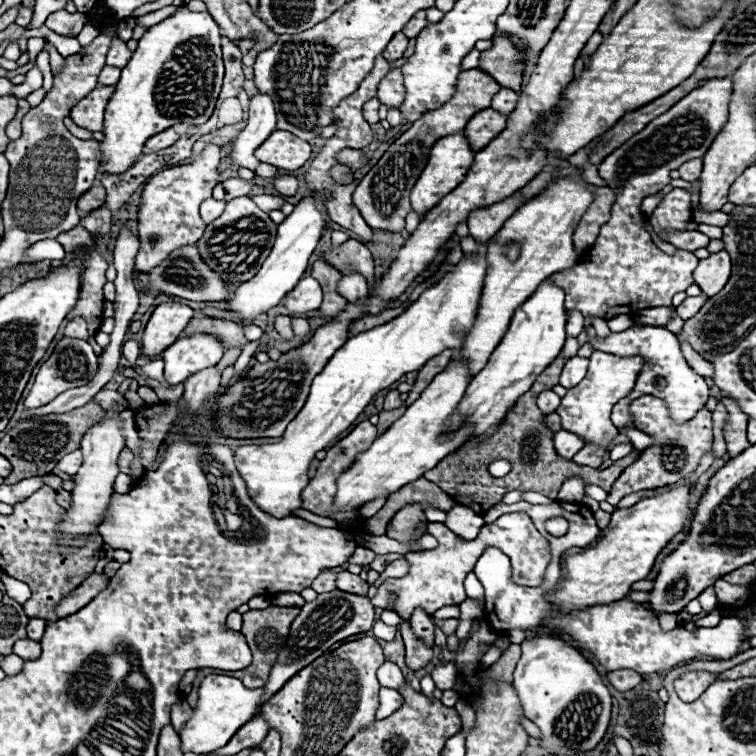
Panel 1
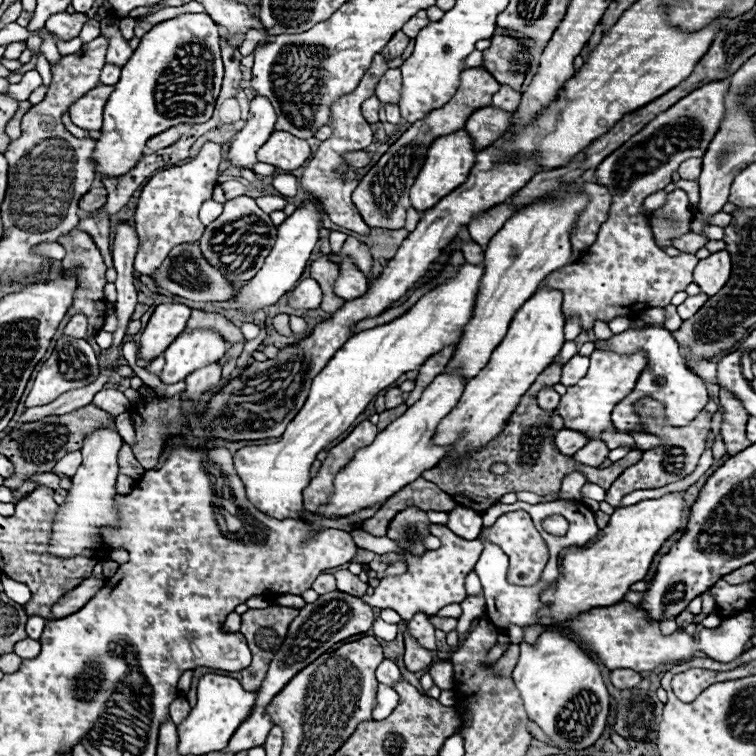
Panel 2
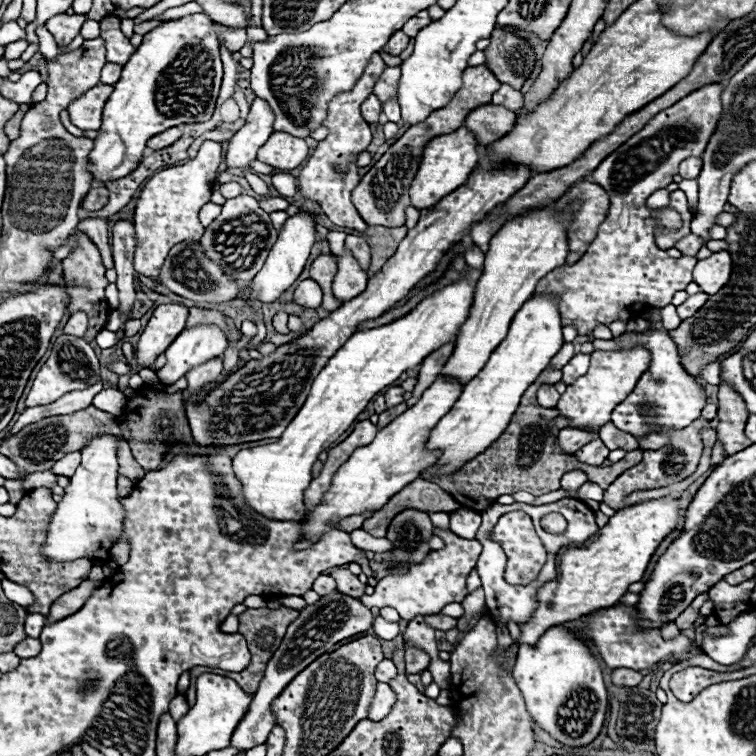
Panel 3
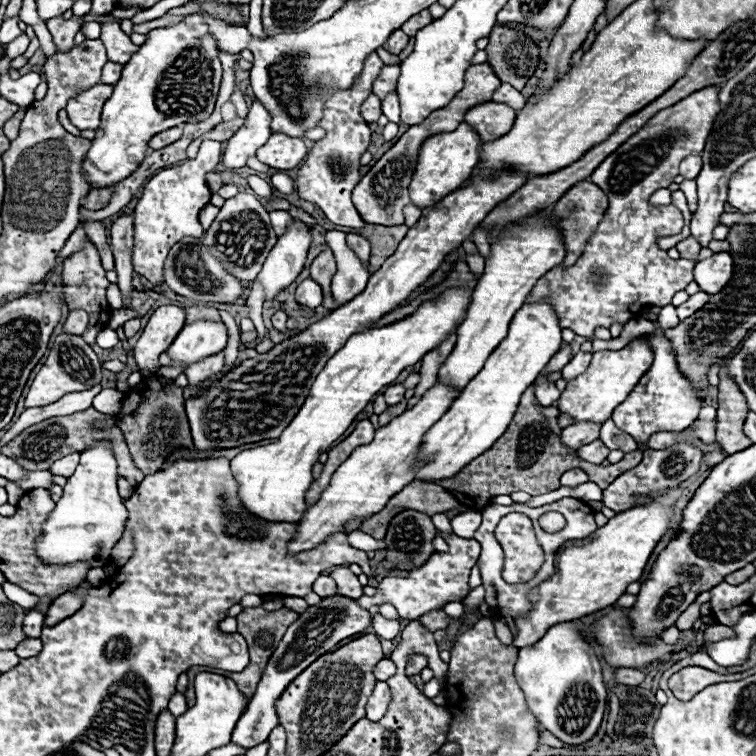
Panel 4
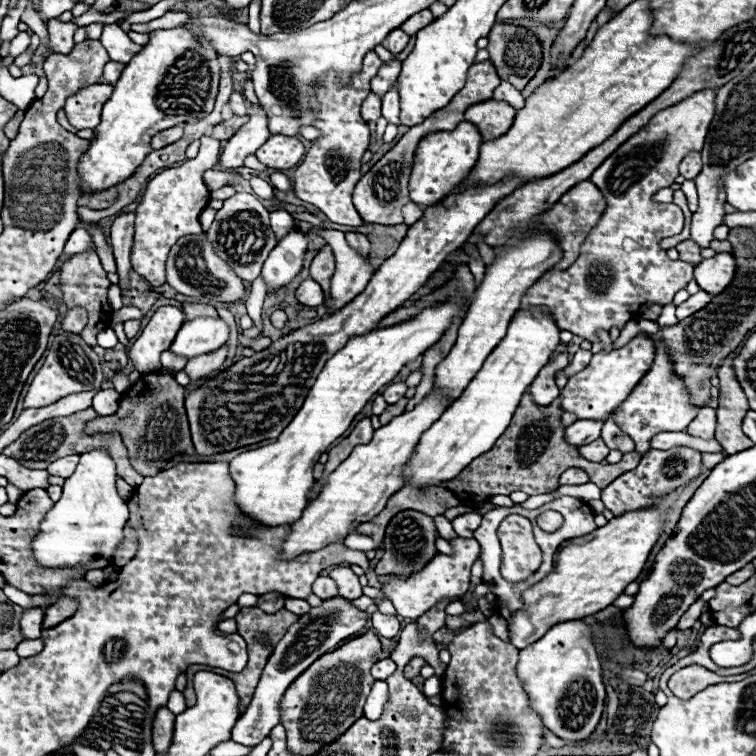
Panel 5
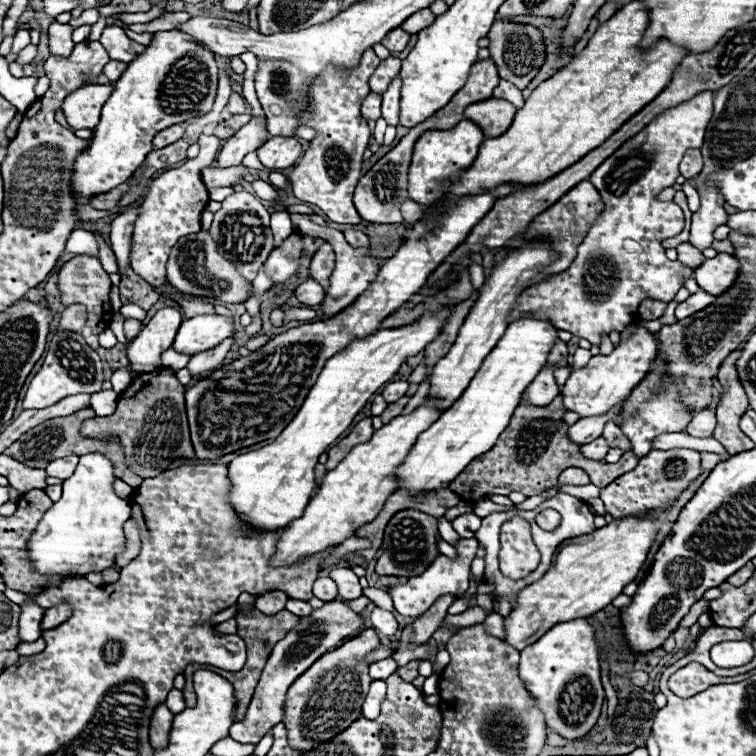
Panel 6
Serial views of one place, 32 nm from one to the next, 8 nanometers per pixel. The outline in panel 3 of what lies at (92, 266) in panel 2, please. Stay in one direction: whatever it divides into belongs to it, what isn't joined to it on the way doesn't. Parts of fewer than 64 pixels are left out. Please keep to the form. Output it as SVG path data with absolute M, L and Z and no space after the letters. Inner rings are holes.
M74 232L76 236L76 246L72 248L72 252L62 260L64 264L64 280L68 282L74 282L74 286L70 288L70 306L68 306L68 314L74 314L74 312L86 312L88 314L88 332L86 332L86 340L92 342L94 336L106 326L106 320L108 320L108 312L110 312L110 306L104 298L104 288L108 284L108 280L104 278L104 264L102 264L102 258L100 258L100 252L98 248L92 244L92 240L84 234L84 232Z

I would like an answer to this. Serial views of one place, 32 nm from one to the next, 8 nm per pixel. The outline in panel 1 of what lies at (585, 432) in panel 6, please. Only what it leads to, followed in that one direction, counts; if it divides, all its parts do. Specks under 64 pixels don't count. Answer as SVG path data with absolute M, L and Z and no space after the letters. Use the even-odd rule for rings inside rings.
M556 432L554 434L554 450L564 460L572 460L572 456L584 446L580 436L572 436L572 432Z

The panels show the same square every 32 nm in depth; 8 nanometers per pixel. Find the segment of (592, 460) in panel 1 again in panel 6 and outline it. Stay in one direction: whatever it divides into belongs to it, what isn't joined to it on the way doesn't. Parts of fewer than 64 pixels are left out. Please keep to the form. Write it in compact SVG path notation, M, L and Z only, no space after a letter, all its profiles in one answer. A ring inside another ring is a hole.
M596 438L594 442L580 446L580 452L582 452L586 458L590 458L590 460L598 460L598 462L606 458L608 450L610 450L610 446L606 444L604 438Z

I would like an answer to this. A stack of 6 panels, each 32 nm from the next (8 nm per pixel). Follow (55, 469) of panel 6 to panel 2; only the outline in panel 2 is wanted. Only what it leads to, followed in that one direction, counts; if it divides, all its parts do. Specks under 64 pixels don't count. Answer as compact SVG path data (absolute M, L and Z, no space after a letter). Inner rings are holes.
M76 450L76 452L66 454L62 460L58 460L58 464L54 466L54 470L52 470L52 472L54 472L54 474L66 474L66 476L74 476L80 464L82 464L82 454L80 454L80 450Z

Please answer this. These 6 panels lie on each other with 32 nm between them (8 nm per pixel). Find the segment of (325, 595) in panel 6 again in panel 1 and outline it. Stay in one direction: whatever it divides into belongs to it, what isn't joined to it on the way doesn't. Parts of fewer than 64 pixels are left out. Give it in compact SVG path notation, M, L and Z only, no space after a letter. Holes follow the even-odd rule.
M324 570L324 572L320 572L320 576L312 582L312 588L314 588L318 594L332 592L332 590L336 588L336 572L334 572L334 570Z

